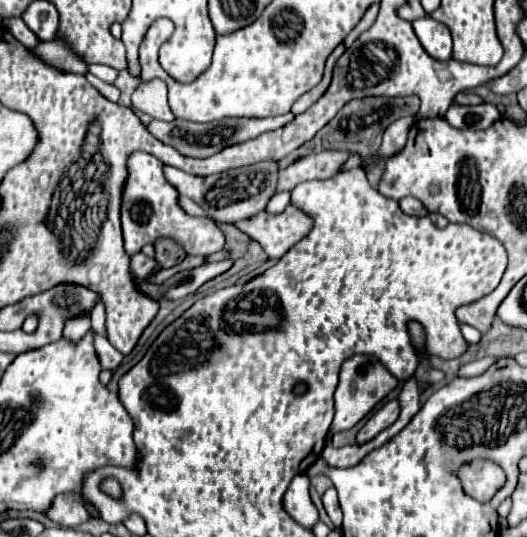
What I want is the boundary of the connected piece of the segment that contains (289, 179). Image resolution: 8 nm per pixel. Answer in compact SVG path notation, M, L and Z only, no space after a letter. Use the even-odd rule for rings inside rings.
M334 149L306 155L302 159L294 161L292 165L288 165L286 169L278 171L276 193L292 191L298 183L308 181L308 179L334 177L336 173L340 173L340 167L346 163L348 157L350 157L348 151L334 151Z

